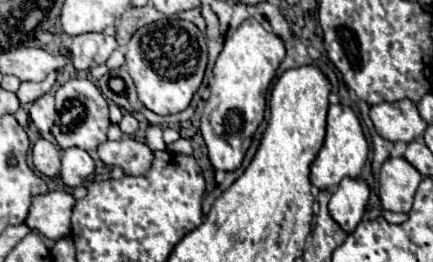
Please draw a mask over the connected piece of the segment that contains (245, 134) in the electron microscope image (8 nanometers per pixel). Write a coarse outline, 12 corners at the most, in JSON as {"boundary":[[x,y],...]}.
{"boundary":[[253,17],[225,41],[199,123],[215,169],[241,167],[283,41]]}

